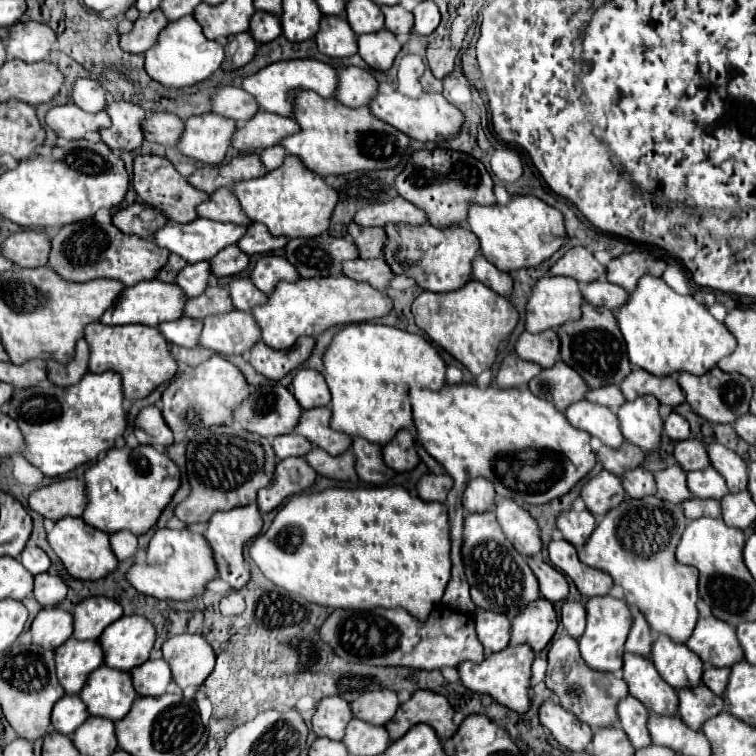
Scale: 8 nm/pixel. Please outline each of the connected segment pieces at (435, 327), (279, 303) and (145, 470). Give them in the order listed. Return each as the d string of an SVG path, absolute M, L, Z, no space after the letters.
M468 281L462 289L450 293L422 291L412 303L416 325L444 351L456 357L474 377L490 369L496 361L498 347L518 325L516 307L502 295L494 293L480 281Z
M338 275L322 279L300 279L294 283L282 281L270 295L268 303L254 307L252 315L262 329L262 341L266 345L270 345L272 349L288 349L298 337L316 337L330 327L364 323L370 319L384 317L390 311L392 299L386 293L374 289L366 281L354 281L346 275Z
M138 445L136 449L114 447L86 471L84 481L88 505L82 519L88 525L106 533L126 529L134 535L144 535L156 525L160 513L178 491L180 469L166 453L156 451L152 445Z

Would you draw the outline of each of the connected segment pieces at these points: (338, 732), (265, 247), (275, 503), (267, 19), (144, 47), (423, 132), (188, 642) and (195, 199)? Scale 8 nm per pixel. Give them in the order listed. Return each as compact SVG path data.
M324 697L318 701L316 711L312 715L312 731L318 737L340 741L350 719L350 705L342 697Z
M252 223L246 231L246 235L242 237L242 241L238 243L238 247L248 255L266 255L266 253L282 249L288 241L290 241L288 237L274 237L266 229L266 225Z
M290 457L278 461L274 483L258 491L258 507L262 513L270 513L280 507L282 501L294 493L306 491L316 479L316 471L308 465L306 457Z
M256 11L254 17L250 19L250 35L252 35L258 43L268 43L268 41L276 39L280 33L282 33L280 21L278 21L278 17L274 17L272 13Z
M160 9L152 11L150 15L140 15L134 21L134 27L130 33L120 35L120 47L128 53L136 53L136 55L144 55L150 47L156 45L158 41L158 33L166 27L166 17Z
M398 91L388 93L388 95L378 93L370 103L370 111L374 117L382 119L384 123L394 125L398 131L402 131L408 137L422 141L422 143L442 143L442 141L458 135L464 125L464 113L458 107L454 107L452 103L448 103L444 99L444 95L440 95L440 93L424 93L418 99L410 99Z
M176 635L162 645L164 661L172 669L172 681L180 687L200 687L214 669L216 655L202 635Z
M138 155L136 161L134 161L134 179L132 179L132 183L134 183L136 195L138 195L144 203L148 203L148 205L152 205L152 207L164 211L166 217L168 217L170 221L176 221L176 223L190 223L190 221L194 221L194 219L198 217L196 207L198 207L202 201L208 201L208 195L202 193L200 189L192 187L192 185L174 169L174 165L172 165L166 157Z

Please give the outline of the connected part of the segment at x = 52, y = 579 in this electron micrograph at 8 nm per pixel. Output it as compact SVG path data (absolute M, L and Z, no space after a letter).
M40 573L34 577L34 597L42 607L56 607L66 599L68 587L58 575Z

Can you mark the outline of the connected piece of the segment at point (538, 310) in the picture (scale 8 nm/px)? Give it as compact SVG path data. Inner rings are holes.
M542 277L526 305L526 331L542 333L582 317L582 291L572 277Z

